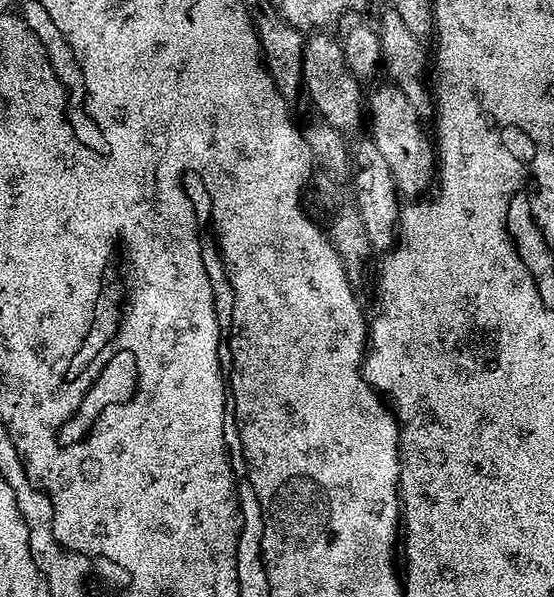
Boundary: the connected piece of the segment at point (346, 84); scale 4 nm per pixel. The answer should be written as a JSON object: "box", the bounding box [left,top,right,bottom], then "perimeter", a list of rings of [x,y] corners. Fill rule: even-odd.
{"box":[302,32,364,134],"perimeter":[[[326,32],[311,33],[303,43],[302,80],[307,97],[310,96],[319,117],[343,134],[351,134],[363,121],[364,92],[361,81],[349,68],[341,43],[326,35]]]}

